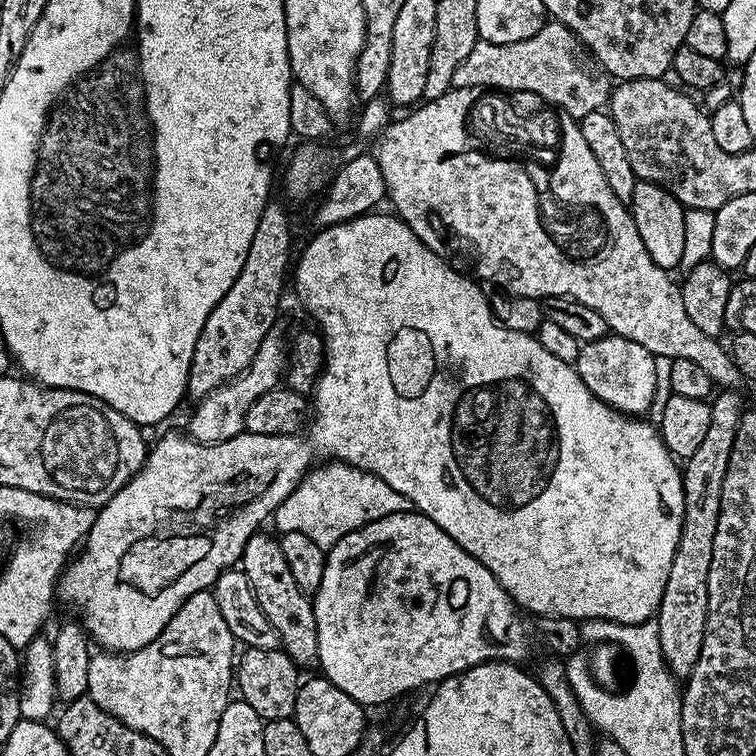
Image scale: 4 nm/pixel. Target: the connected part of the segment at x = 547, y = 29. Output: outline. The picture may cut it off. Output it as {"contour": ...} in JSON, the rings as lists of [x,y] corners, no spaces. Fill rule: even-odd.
{"contour":[[[546,22],[534,38],[526,38],[522,42],[510,42],[509,44],[495,44],[485,40],[477,40],[474,50],[454,70],[452,87],[454,88],[487,88],[489,90],[503,90],[506,92],[526,92],[533,97],[545,100],[553,109],[561,108],[559,111],[565,116],[573,116],[576,121],[580,121],[583,116],[591,112],[599,112],[609,103],[610,84],[603,75],[591,76],[584,69],[584,64],[580,61],[580,56],[576,53],[578,41],[572,35],[571,30],[564,24]]]}

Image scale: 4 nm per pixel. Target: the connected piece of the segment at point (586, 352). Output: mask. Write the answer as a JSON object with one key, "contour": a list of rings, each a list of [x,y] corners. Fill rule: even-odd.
{"contour":[[[609,334],[589,344],[581,344],[574,367],[578,378],[582,378],[590,394],[626,416],[643,417],[644,411],[651,406],[652,399],[656,396],[657,357],[650,350],[646,350],[646,346],[630,342],[630,338]]]}

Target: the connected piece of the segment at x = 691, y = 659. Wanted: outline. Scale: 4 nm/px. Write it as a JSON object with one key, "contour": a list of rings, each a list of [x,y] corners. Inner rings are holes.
{"contour":[[[720,390],[711,397],[710,426],[698,450],[694,450],[694,454],[690,454],[690,458],[682,464],[682,530],[678,538],[678,550],[674,550],[674,562],[670,562],[670,578],[666,578],[666,590],[662,590],[662,602],[654,617],[658,626],[658,642],[662,642],[662,658],[666,658],[666,666],[677,678],[687,678],[694,670],[702,650],[702,638],[706,634],[710,558],[714,558],[714,534],[718,534],[722,482],[726,478],[730,450],[734,448],[738,422],[746,411],[740,394],[736,390]]]}

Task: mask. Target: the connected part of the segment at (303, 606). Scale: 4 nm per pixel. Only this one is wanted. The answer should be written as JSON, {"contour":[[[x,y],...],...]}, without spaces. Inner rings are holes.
{"contour":[[[261,530],[248,539],[239,563],[250,582],[258,606],[262,606],[262,614],[266,614],[270,626],[274,626],[284,653],[294,661],[297,668],[315,669],[320,655],[313,601],[305,592],[298,590],[298,582],[294,582],[294,577],[290,574],[290,566],[286,563],[286,557],[282,555],[279,539],[275,535],[267,536],[266,532]]]}

